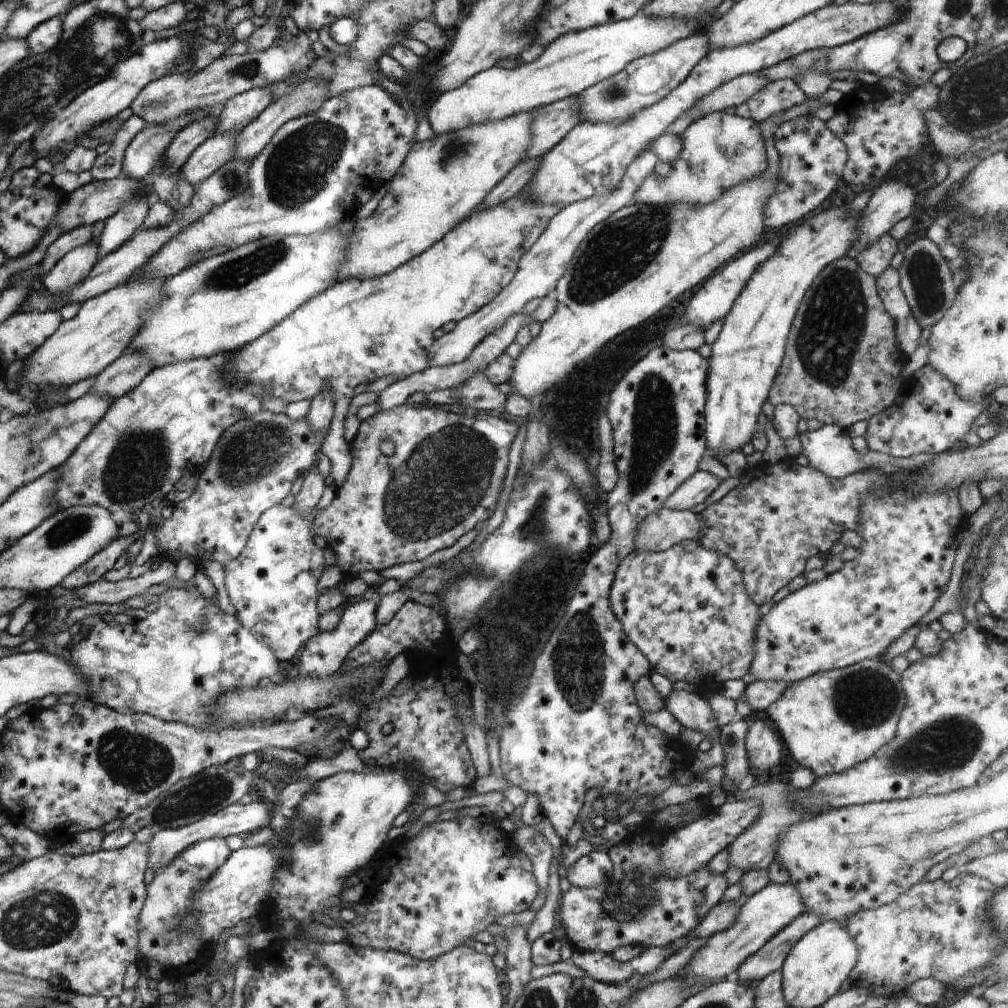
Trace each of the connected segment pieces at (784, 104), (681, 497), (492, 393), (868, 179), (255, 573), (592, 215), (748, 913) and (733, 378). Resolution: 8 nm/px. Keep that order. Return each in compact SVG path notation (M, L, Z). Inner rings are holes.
M783 79L768 83L766 88L756 92L745 105L750 110L750 119L762 123L782 110L804 104L806 98L796 82Z
M698 470L686 478L664 502L670 510L690 510L703 503L721 484L721 480L710 472Z
M484 371L476 372L468 382L460 388L453 390L458 394L460 405L472 410L484 410L488 413L497 412L498 415L506 412L506 400L508 396L502 394L488 378Z
M931 80L925 84L912 88L908 92L888 92L874 84L861 84L854 92L844 94L843 98L835 105L836 112L826 124L828 131L832 132L848 150L848 161L843 171L843 181L857 188L875 187L882 184L889 172L903 160L920 152L926 147L929 138L929 129L925 120L928 110L936 109L939 104L940 87L934 86Z
M325 486L316 508L300 514L296 506L276 505L261 515L244 550L225 566L225 585L240 623L266 640L281 662L293 661L298 650L319 634L318 581L327 570L324 552L314 544L312 524L320 510L332 504L337 487Z
M646 150L628 166L623 181L616 190L612 190L604 196L592 196L592 198L574 202L556 212L556 216L548 222L548 226L538 241L534 242L530 250L520 258L516 275L511 284L506 286L490 304L482 306L480 310L476 310L474 314L470 314L458 322L452 332L434 340L432 348L428 350L428 360L430 360L428 366L452 366L463 362L468 358L470 352L478 346L478 342L484 340L490 334L490 330L494 332L494 328L498 328L502 322L506 322L510 318L510 314L524 310L526 303L534 300L534 298L554 294L558 280L562 278L564 272L567 272L567 266L574 254L577 253L580 242L586 240L587 235L596 224L604 223L610 214L618 212L620 208L633 202L632 196L636 194L640 184L650 177L658 162L658 156Z
M769 883L757 894L748 897L741 906L737 922L724 933L716 934L707 940L707 944L692 958L689 966L680 974L689 986L687 996L697 994L710 983L731 979L737 969L766 942L781 932L790 922L806 912L805 903L797 887L790 883Z
M831 206L830 209L818 212L814 217L802 221L800 225L789 230L788 235L780 239L776 254L758 266L758 270L752 274L752 278L746 282L744 290L734 302L730 313L726 314L724 326L712 344L712 356L709 358L704 418L706 420L704 426L706 455L720 458L720 456L726 456L730 450L741 450L746 443L751 442L752 436L757 432L758 414L762 411L766 399L769 398L770 388L780 370L780 364L786 352L784 348L786 348L790 326L796 317L802 298L816 276L827 265L845 258L855 243L859 217L853 218L847 211L847 206Z

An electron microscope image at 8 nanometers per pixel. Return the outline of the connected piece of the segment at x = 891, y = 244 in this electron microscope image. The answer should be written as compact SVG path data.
M887 233L869 245L868 249L858 257L862 271L878 279L890 267L892 258L898 252L898 244L899 242Z

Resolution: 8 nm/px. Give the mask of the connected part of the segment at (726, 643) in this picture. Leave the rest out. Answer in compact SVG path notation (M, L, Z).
M680 544L664 552L650 552L650 550L640 552L635 549L625 560L622 560L621 566L616 570L610 593L612 611L624 628L626 637L644 654L651 665L652 672L668 678L671 684L686 681L690 685L698 686L700 683L706 684L711 680L714 680L714 684L724 684L731 679L742 679L750 671L755 654L755 633L764 615L760 613L760 606L754 603L753 598L745 590L743 573L737 569L737 564L729 555L716 552L716 550L706 550L700 545L694 552L684 550Z

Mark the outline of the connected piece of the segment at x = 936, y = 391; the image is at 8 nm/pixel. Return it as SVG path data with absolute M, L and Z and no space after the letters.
M928 363L914 372L910 378L901 384L899 396L892 406L883 412L872 416L868 421L868 430L864 436L870 451L888 454L896 458L910 458L920 453L944 453L951 450L956 442L963 440L971 430L975 420L985 409L993 409L988 397L984 401L966 401L959 395L955 384L941 372L937 372Z

